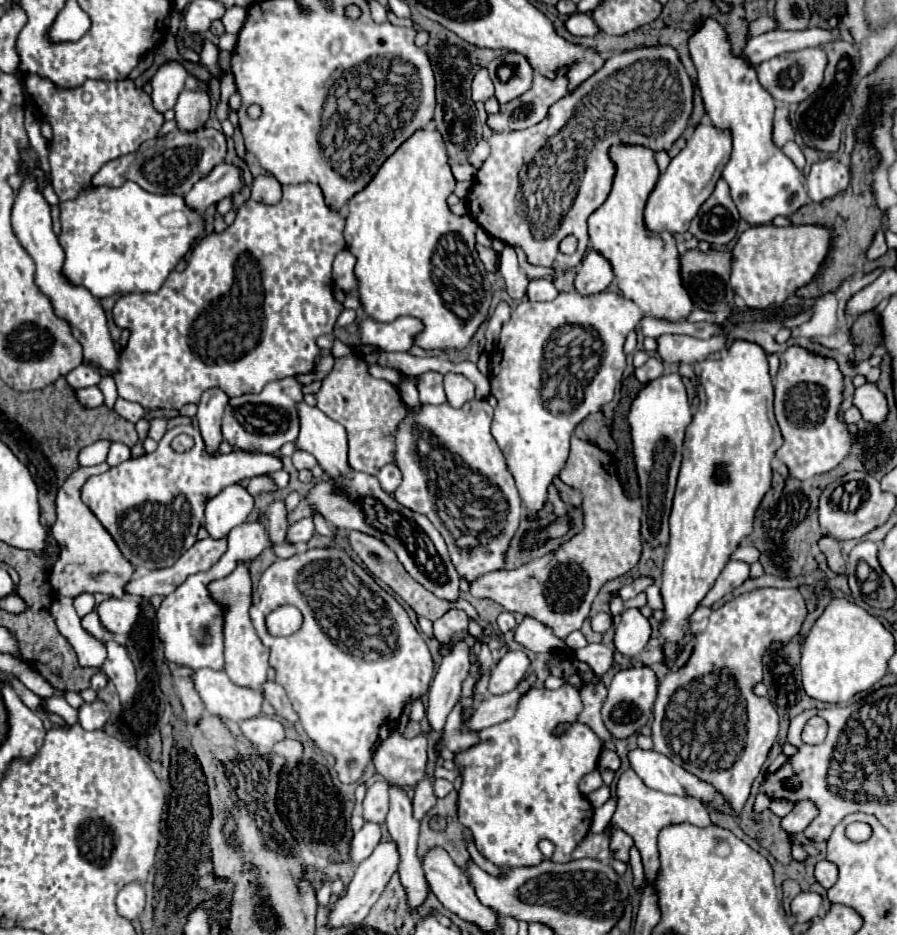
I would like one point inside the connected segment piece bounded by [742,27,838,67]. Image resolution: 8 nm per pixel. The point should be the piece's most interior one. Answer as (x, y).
(757, 49)

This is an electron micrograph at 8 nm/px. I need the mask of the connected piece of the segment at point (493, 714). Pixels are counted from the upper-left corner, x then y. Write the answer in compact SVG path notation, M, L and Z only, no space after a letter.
M530 673L526 679L522 679L514 691L504 693L504 695L488 695L482 703L478 703L478 709L474 715L462 723L464 731L480 731L484 727L502 723L510 719L516 713L518 701L532 689L532 683L536 681L536 675Z

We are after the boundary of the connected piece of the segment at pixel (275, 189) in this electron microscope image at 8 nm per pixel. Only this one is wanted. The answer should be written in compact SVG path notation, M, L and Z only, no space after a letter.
M258 175L258 177L254 177L250 189L252 189L252 199L254 201L268 203L268 205L278 203L278 199L282 197L282 187L272 175Z

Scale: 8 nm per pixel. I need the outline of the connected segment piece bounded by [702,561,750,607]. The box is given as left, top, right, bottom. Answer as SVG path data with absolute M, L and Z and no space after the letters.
M730 561L722 575L718 577L716 585L710 589L710 595L706 595L706 599L702 601L702 605L710 607L714 605L716 601L720 601L724 595L732 593L736 587L740 587L746 579L750 577L750 565L744 563L744 561Z

